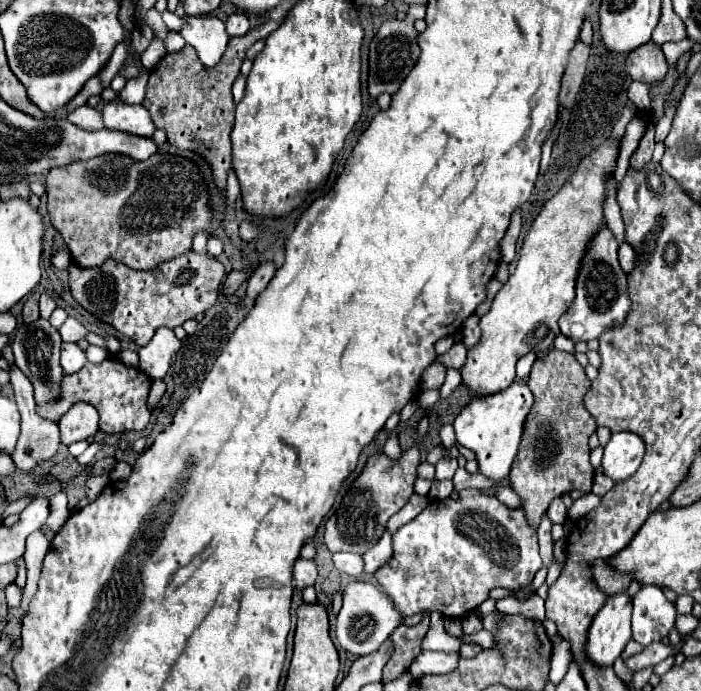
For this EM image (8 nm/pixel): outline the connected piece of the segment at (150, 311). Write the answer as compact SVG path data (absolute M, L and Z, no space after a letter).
M195 251L165 261L153 271L135 271L123 263L113 263L111 259L97 269L83 269L75 263L69 267L69 287L75 301L141 347L151 341L161 325L173 329L209 309L217 301L223 279L223 265L215 257L199 255Z

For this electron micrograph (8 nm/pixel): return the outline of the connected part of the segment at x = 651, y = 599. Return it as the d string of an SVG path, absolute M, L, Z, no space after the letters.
M643 585L641 591L633 597L633 639L643 647L651 645L653 641L661 641L669 637L671 629L675 627L677 609L675 605L663 595L661 587L657 585Z

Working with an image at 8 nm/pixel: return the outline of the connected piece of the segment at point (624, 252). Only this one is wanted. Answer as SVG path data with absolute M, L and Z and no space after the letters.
M627 243L619 245L619 265L625 273L631 271L631 267L635 265L635 255L633 255L633 247L629 247Z

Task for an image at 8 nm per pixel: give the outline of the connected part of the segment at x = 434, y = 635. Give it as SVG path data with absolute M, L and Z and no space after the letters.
M433 613L431 617L431 627L429 633L425 635L421 643L422 651L459 651L461 641L457 637L451 637L445 629L443 629L443 615L441 613Z

